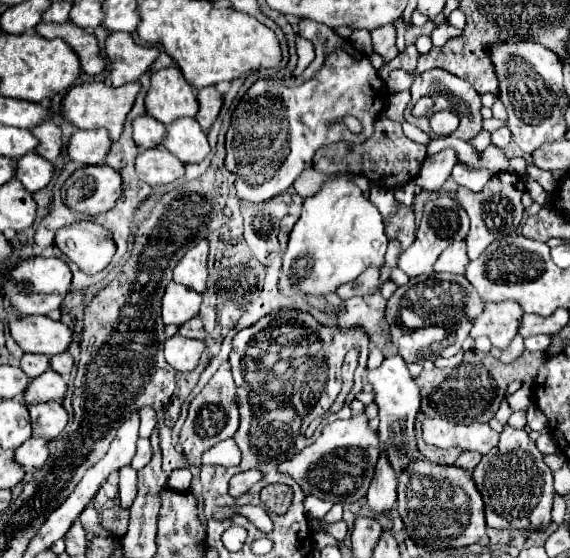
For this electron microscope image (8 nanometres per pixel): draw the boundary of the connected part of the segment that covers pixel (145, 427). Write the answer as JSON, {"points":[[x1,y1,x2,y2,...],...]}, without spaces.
{"points":[[151,406,140,409,139,437,149,438,156,426,156,411]]}

